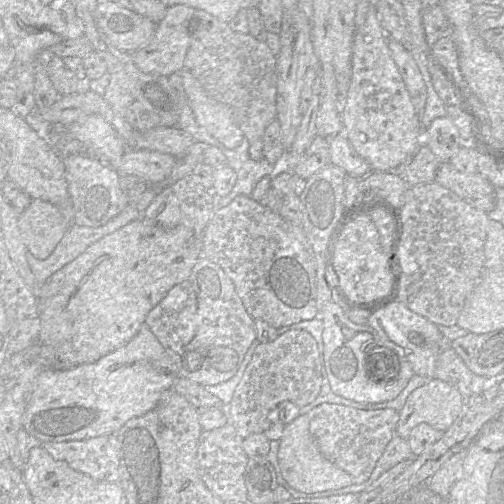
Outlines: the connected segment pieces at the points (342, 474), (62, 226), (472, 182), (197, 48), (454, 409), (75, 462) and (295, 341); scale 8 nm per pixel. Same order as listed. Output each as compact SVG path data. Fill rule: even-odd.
M300 415L287 424L279 441L278 463L280 473L289 487L304 493L337 490L352 485L348 473L329 462L319 451L309 432L308 415Z
M31 200L18 216L18 230L26 249L36 259L46 259L64 236L69 225L59 207Z
M445 161L439 165L434 181L485 213L489 213L495 207L495 186L479 172L463 173L449 161Z
M202 10L194 12L189 33L191 42L183 69L197 79L209 97L230 107L244 139L249 142L250 157L262 159L264 131L276 120L276 57L264 41L258 41L250 34L232 31L228 23Z
M429 379L413 391L398 412L395 434L407 439L414 427L421 423L445 432L461 413L466 398L449 383Z
M115 435L67 442L47 442L42 447L55 460L65 461L72 469L84 473L97 481L120 483L120 464L118 442Z
M290 330L278 336L274 341L261 343L255 348L252 359L234 391L232 400L226 407L227 424L232 424L243 439L251 434L262 433L269 413L275 410L278 404L288 401L299 408L304 407L316 399L321 390L321 383L321 359L315 339L304 330Z

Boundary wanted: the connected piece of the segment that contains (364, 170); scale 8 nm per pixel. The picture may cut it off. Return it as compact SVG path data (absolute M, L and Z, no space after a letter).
M343 130L340 134L335 135L328 139L329 152L330 152L330 165L341 168L347 175L355 176L357 178L363 178L373 171L370 164L361 158L353 149L350 142L347 139L346 132Z

